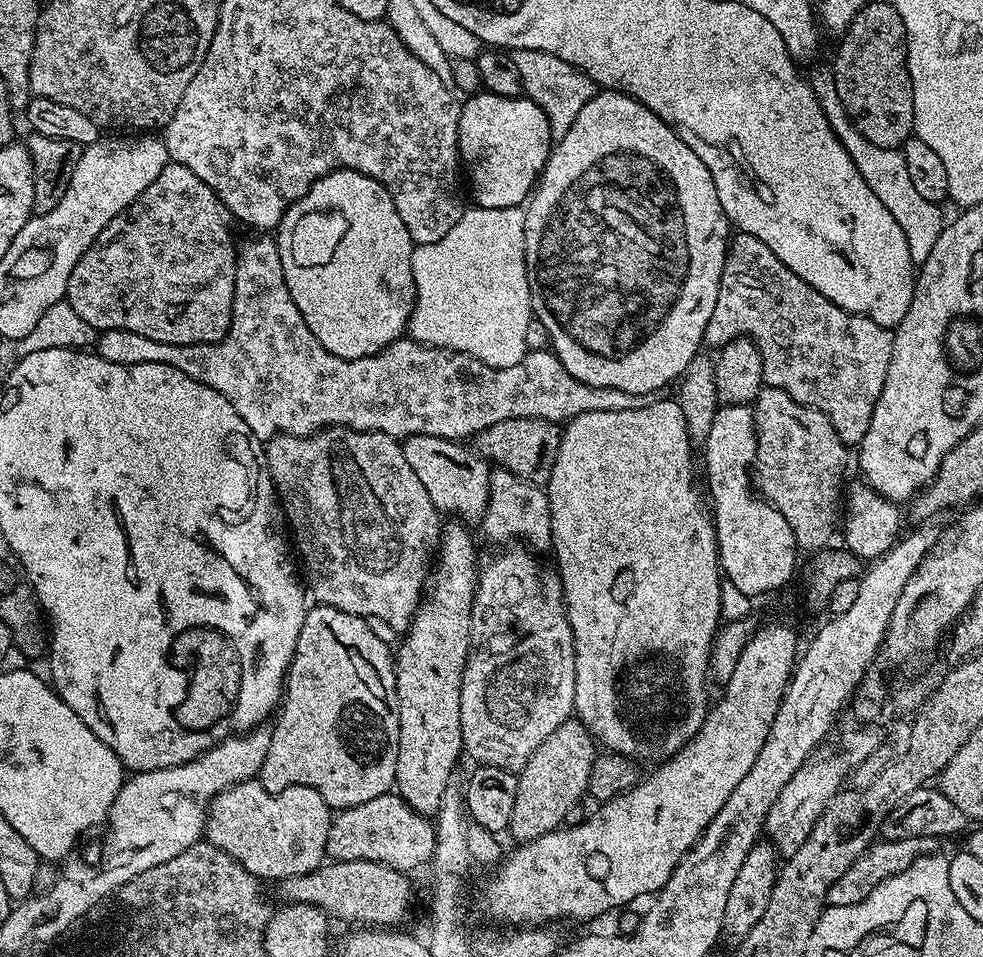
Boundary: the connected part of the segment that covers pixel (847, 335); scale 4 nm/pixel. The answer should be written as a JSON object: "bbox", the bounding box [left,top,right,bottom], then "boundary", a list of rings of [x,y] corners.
{"bbox":[704,232,893,446],"boundary":[[[736,232],[731,237],[728,253],[726,254],[726,262],[722,266],[718,302],[714,302],[714,314],[710,314],[710,322],[706,322],[704,344],[708,346],[713,344],[713,349],[719,350],[732,340],[737,340],[739,336],[746,336],[752,339],[758,346],[758,354],[764,360],[765,385],[778,390],[786,390],[786,394],[790,394],[790,398],[794,398],[794,402],[805,404],[822,414],[826,414],[826,418],[830,418],[838,438],[842,438],[845,446],[859,446],[862,438],[866,438],[866,430],[870,430],[870,418],[874,418],[874,406],[882,394],[882,386],[886,382],[886,370],[890,370],[893,335],[893,329],[883,328],[870,318],[859,316],[853,312],[844,312],[838,306],[834,306],[834,302],[830,302],[830,298],[818,294],[818,290],[814,290],[814,286],[802,282],[802,278],[798,278],[798,274],[794,274],[794,270],[782,266],[782,262],[778,262],[778,254],[774,254],[774,250],[770,250],[770,246],[766,246],[766,242],[758,242],[758,238],[754,238],[754,234]]]}

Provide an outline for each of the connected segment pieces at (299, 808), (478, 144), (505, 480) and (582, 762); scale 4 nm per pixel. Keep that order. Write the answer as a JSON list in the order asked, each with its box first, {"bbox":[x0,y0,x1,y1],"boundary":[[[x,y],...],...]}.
[{"bbox":[206,778,333,882],"boundary":[[[253,778],[243,780],[215,796],[208,807],[206,839],[208,843],[218,846],[218,850],[230,854],[230,858],[250,870],[250,874],[254,874],[261,882],[279,882],[298,874],[310,874],[325,863],[333,815],[333,809],[328,807],[322,794],[310,786],[290,786],[275,796],[260,785],[259,779]]]},{"bbox":[456,90,554,208],"boundary":[[[487,90],[469,95],[460,105],[458,118],[458,142],[456,150],[462,161],[462,168],[468,171],[472,183],[472,196],[482,208],[518,208],[531,197],[543,172],[549,154],[552,153],[554,137],[550,122],[542,106],[527,96],[499,96]]]},{"bbox":[482,467,552,551],"boundary":[[[495,467],[491,471],[490,492],[487,510],[482,517],[482,525],[488,537],[502,542],[510,542],[512,538],[520,538],[535,551],[547,551],[552,543],[552,527],[550,526],[550,508],[547,493],[539,486],[526,483],[525,480],[510,474],[505,468]]]},{"bbox":[507,718,597,842],"boundary":[[[569,718],[566,722],[562,722],[562,726],[558,726],[558,730],[554,730],[554,734],[550,734],[550,738],[546,738],[546,742],[542,742],[542,746],[538,746],[538,750],[534,750],[534,754],[530,754],[526,766],[520,769],[516,777],[518,790],[514,798],[514,811],[510,814],[510,822],[507,826],[507,831],[512,832],[516,842],[527,842],[534,838],[542,838],[542,834],[550,834],[567,821],[564,819],[567,818],[568,811],[580,799],[585,799],[590,774],[597,755],[597,741],[588,731],[588,727],[578,718]]]}]

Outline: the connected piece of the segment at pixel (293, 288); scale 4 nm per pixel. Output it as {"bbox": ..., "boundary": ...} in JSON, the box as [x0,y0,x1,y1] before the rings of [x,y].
{"bbox":[274,168,416,360],"boundary":[[[337,168],[335,172],[326,174],[302,198],[294,201],[286,210],[286,214],[280,219],[278,227],[274,232],[274,239],[278,246],[278,254],[282,258],[282,270],[286,278],[286,286],[290,290],[290,298],[294,298],[294,306],[298,306],[298,314],[310,326],[310,334],[322,342],[330,354],[334,354],[343,360],[357,360],[374,356],[381,352],[388,344],[393,344],[395,340],[401,339],[405,335],[408,327],[408,317],[412,314],[412,307],[416,305],[416,283],[414,282],[414,270],[412,269],[412,249],[414,247],[410,238],[410,230],[406,230],[406,222],[402,222],[402,214],[394,206],[394,198],[374,178],[370,178],[361,172],[355,172],[349,168]]]}

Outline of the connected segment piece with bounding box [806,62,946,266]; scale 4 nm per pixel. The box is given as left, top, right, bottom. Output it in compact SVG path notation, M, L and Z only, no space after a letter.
M813 63L807 69L809 72L806 72L808 84L814 90L814 98L818 98L834 134L842 142L842 146L846 146L846 154L850 154L858 174L866 178L866 186L874 190L875 196L882 201L882 206L886 206L886 210L894 214L894 222L902 226L902 234L906 234L906 246L910 246L913 265L924 264L926 258L930 258L930 250L934 250L934 242L938 242L946 223L946 216L940 213L941 205L926 202L926 198L918 194L918 189L910 182L910 174L906 174L906 158L900 148L874 146L870 138L858 134L858 126L850 122L850 114L846 114L846 106L842 106L842 98L838 98L838 86L834 82L831 63L820 63Z

